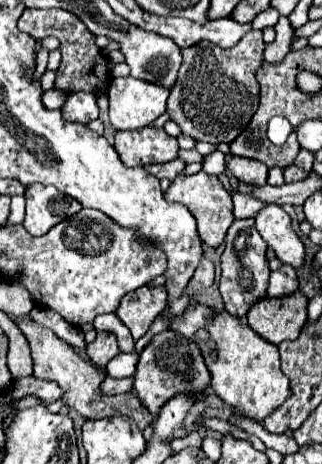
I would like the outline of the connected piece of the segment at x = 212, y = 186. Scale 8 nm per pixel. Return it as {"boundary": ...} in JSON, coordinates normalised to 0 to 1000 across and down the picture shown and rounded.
{"boundary":[[[615,371],[602,379],[578,379],[578,375],[559,375],[534,397],[528,405],[509,414],[509,427],[522,435],[559,435],[571,440],[590,461],[609,470],[615,478],[615,504],[621,504],[621,517],[640,526],[640,530],[683,530],[696,522],[696,509],[714,491],[714,483],[727,478],[727,466],[720,466],[720,427],[714,418],[702,414],[702,405],[689,401],[689,392],[677,388],[677,379],[652,379],[640,371]]]}

